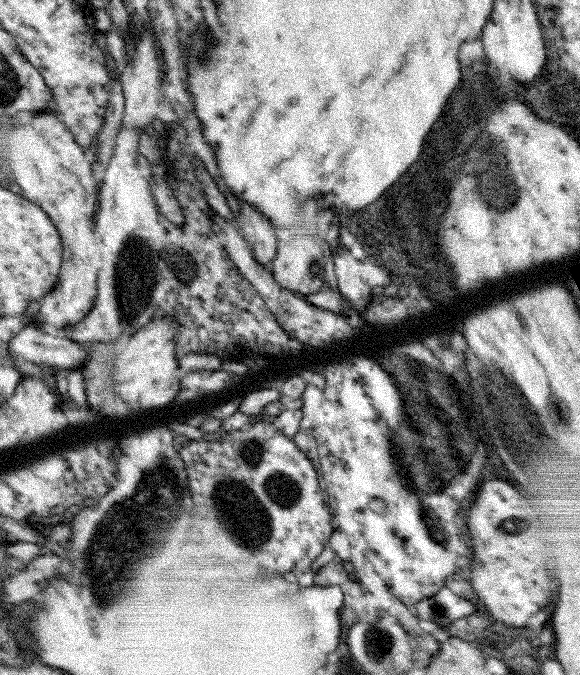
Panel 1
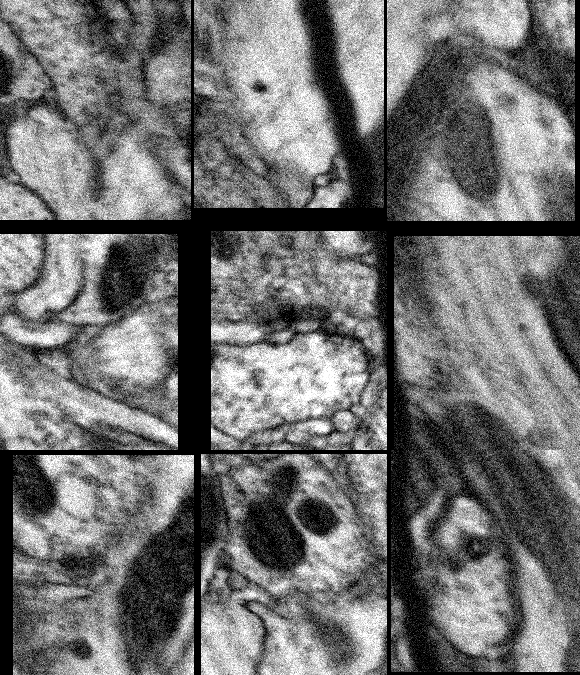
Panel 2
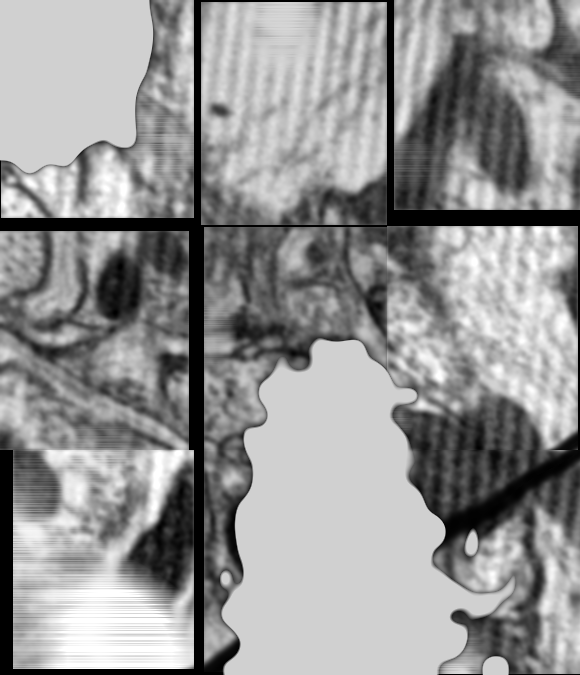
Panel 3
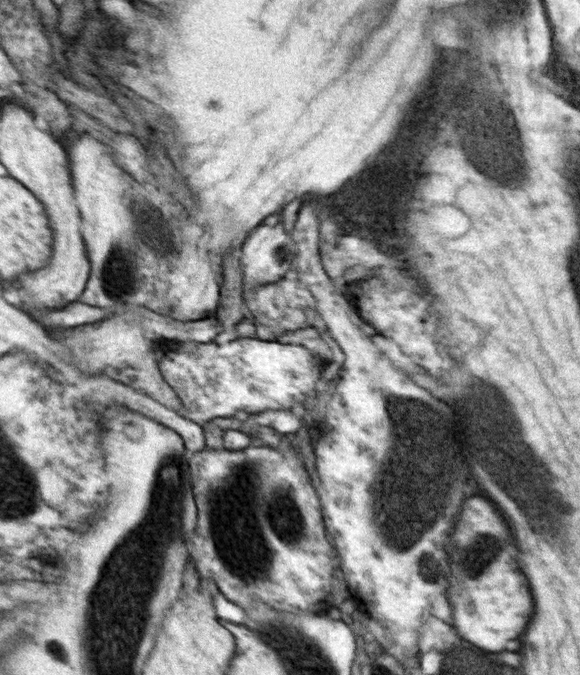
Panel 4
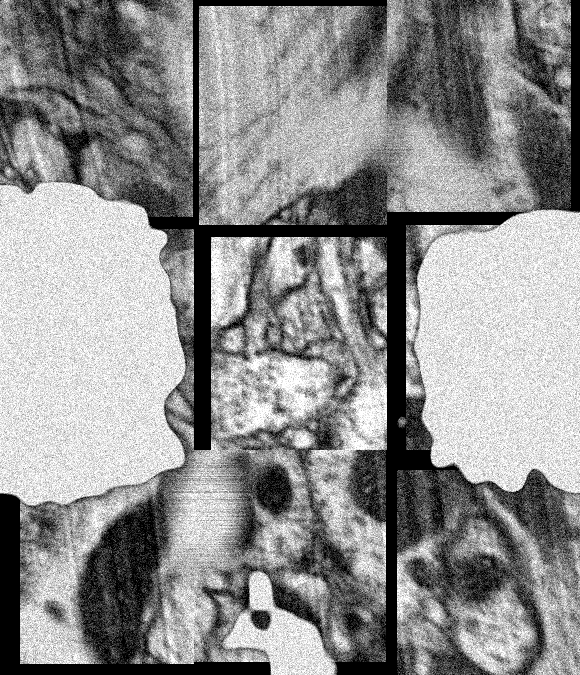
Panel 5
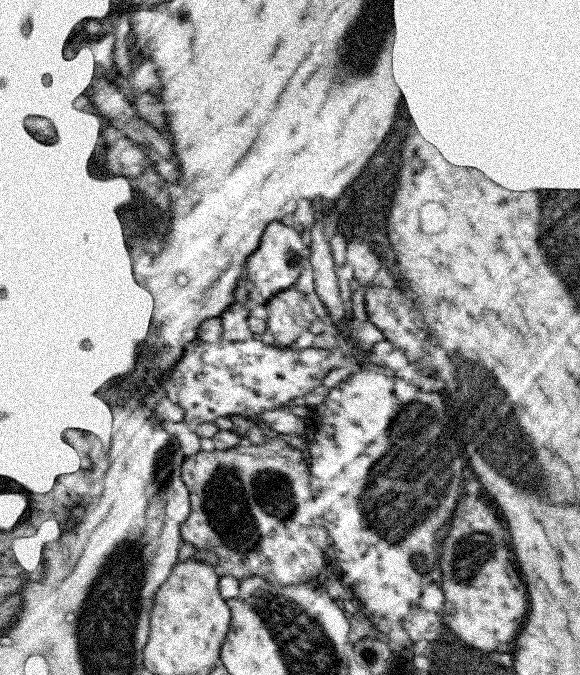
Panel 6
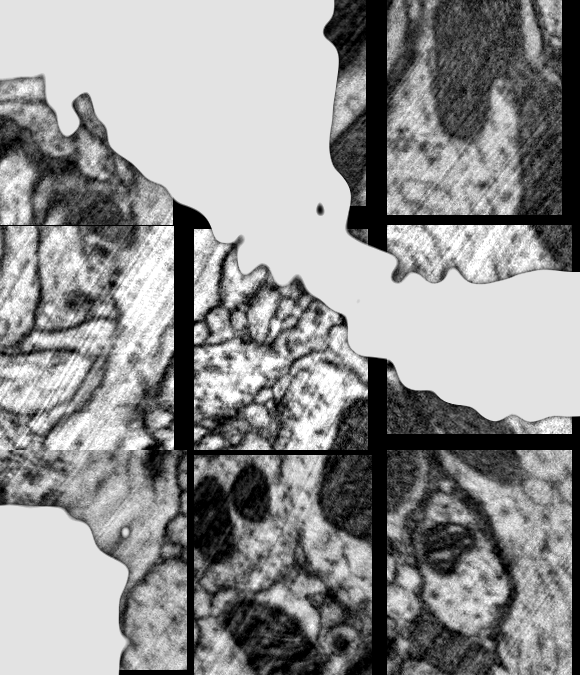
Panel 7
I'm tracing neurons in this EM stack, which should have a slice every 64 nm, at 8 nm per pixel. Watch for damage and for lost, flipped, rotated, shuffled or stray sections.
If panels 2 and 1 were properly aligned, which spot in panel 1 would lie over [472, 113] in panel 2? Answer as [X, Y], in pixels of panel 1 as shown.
[491, 136]

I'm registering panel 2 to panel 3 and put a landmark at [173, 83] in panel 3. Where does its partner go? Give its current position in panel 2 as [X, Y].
[215, 71]

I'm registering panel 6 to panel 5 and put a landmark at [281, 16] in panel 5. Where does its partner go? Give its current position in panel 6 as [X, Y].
[282, 1]

